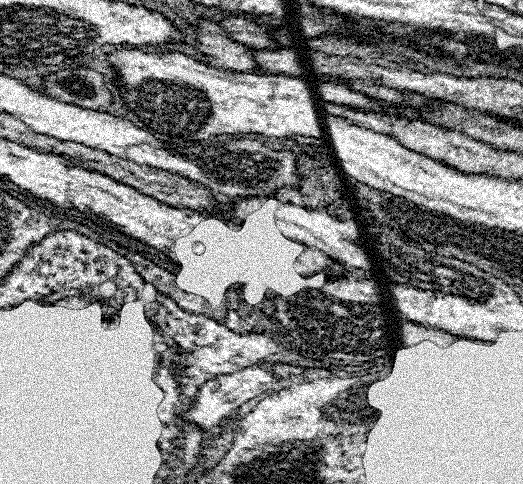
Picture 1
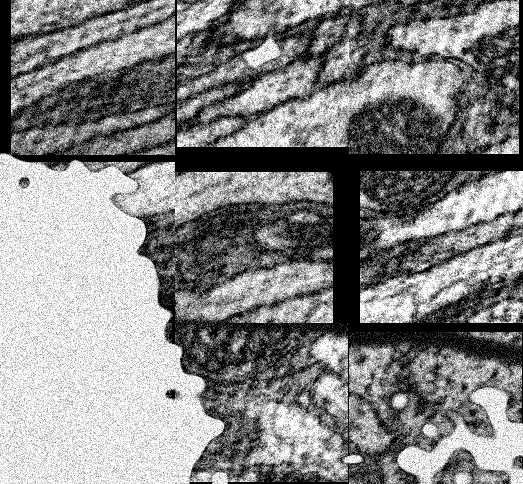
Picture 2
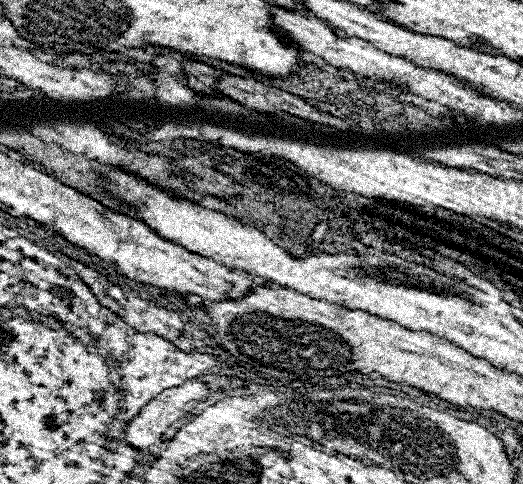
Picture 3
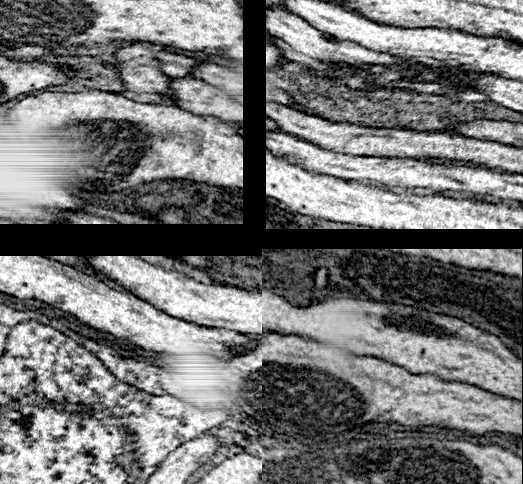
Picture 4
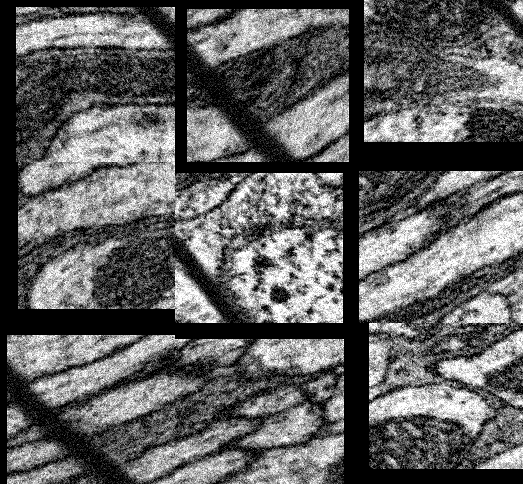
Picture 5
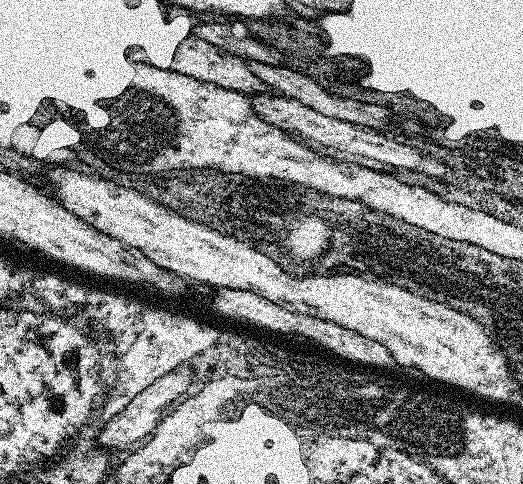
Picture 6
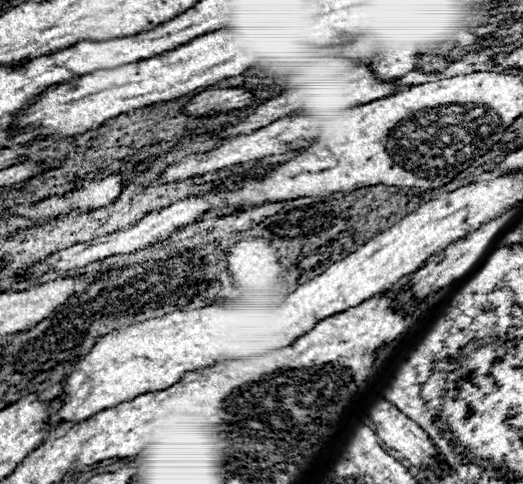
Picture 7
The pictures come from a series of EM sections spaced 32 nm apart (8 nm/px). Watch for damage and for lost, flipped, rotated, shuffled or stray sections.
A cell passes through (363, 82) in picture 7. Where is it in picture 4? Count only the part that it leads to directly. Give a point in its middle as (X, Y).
(192, 93)

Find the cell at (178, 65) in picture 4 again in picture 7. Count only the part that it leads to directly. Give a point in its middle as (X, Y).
(364, 47)

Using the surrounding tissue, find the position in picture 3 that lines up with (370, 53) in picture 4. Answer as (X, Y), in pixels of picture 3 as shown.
(382, 56)

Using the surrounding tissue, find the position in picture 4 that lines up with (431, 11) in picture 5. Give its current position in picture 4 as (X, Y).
(303, 408)

